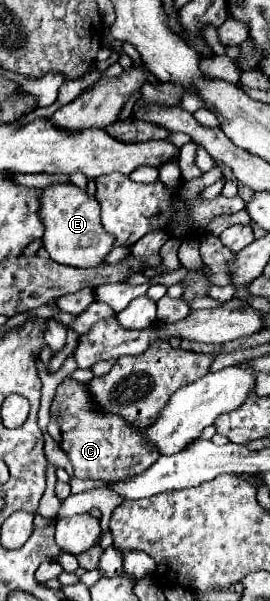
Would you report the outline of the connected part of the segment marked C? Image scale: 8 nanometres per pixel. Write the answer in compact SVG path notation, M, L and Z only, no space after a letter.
M67 376L55 390L55 398L51 402L51 416L57 420L61 428L61 448L67 454L69 462L73 464L75 478L89 478L89 480L121 480L121 476L133 476L149 468L157 458L157 448L145 442L145 428L135 428L123 416L99 410L99 404L93 400L87 384L81 384Z

